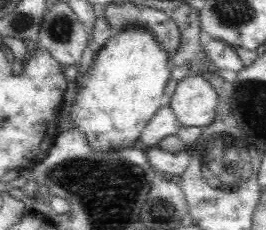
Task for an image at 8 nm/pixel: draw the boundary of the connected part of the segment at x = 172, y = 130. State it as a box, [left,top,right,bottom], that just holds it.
[140,107,182,148]

